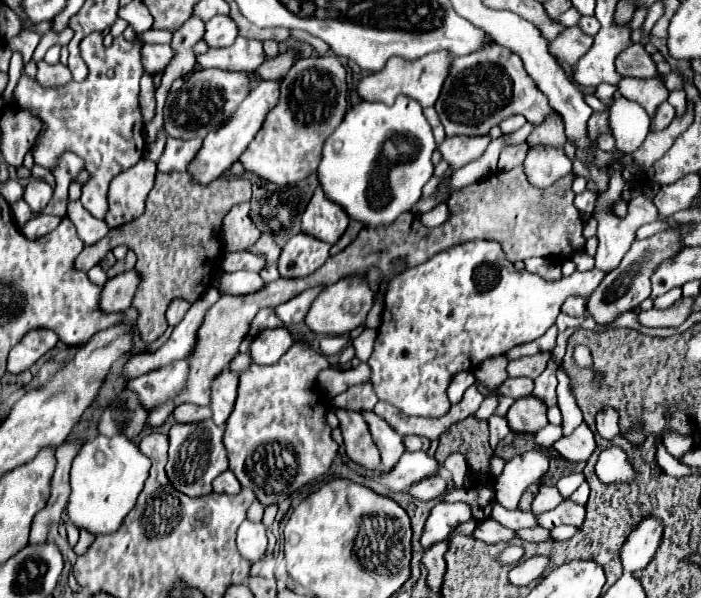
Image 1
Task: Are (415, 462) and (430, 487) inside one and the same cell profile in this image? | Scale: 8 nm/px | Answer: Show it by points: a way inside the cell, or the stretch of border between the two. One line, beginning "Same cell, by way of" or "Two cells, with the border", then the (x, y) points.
Two cells, with the border (408, 491), (409, 488), (413, 486), (413, 484), (416, 484), (421, 480), (425, 480), (425, 478), (431, 478), (431, 476), (438, 475)

